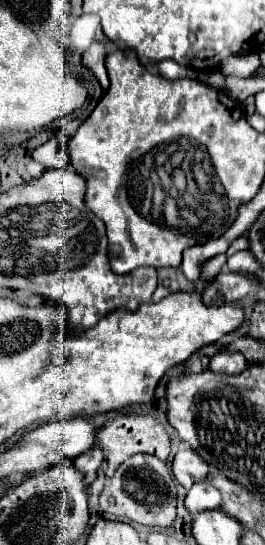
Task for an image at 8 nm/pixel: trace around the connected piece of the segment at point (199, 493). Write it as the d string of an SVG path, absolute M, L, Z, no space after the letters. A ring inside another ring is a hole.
M200 481L188 491L188 495L184 499L184 505L192 515L196 515L196 513L206 511L206 509L222 507L222 495L212 483Z

